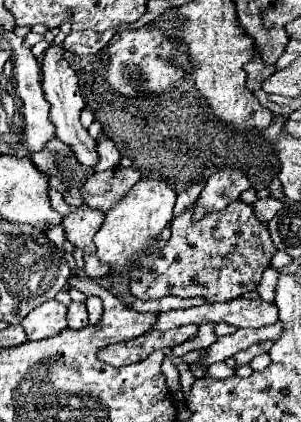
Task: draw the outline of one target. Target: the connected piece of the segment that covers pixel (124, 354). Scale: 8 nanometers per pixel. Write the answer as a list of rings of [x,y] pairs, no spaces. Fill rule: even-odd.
[[[178,326],[178,328],[170,328],[166,332],[150,330],[150,332],[142,334],[140,338],[116,342],[116,344],[110,344],[110,346],[98,350],[98,360],[106,362],[110,366],[134,364],[134,362],[144,360],[154,350],[174,348],[174,346],[186,342],[196,332],[198,332],[198,326]]]

